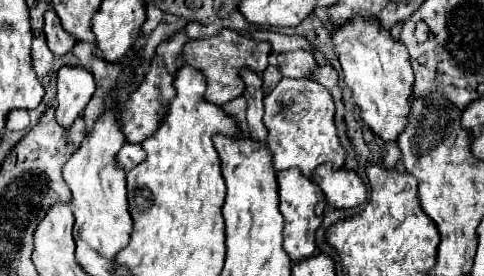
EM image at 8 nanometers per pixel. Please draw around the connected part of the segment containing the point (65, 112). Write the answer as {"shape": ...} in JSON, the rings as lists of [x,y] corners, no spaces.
{"shape":[[[63,66],[57,72],[57,122],[65,128],[83,112],[95,92],[93,74],[83,66]]]}

